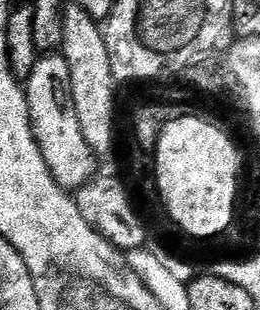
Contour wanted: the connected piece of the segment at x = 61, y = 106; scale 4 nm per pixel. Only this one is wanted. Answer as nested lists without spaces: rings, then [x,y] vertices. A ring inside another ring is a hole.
[[[47,53],[37,61],[37,69],[25,80],[27,104],[31,114],[31,128],[39,142],[41,153],[45,157],[45,165],[49,165],[49,173],[65,189],[78,189],[96,174],[97,156],[85,141],[85,133],[81,133],[81,125],[77,121],[77,109],[71,96],[71,74],[69,65],[62,54]]]

